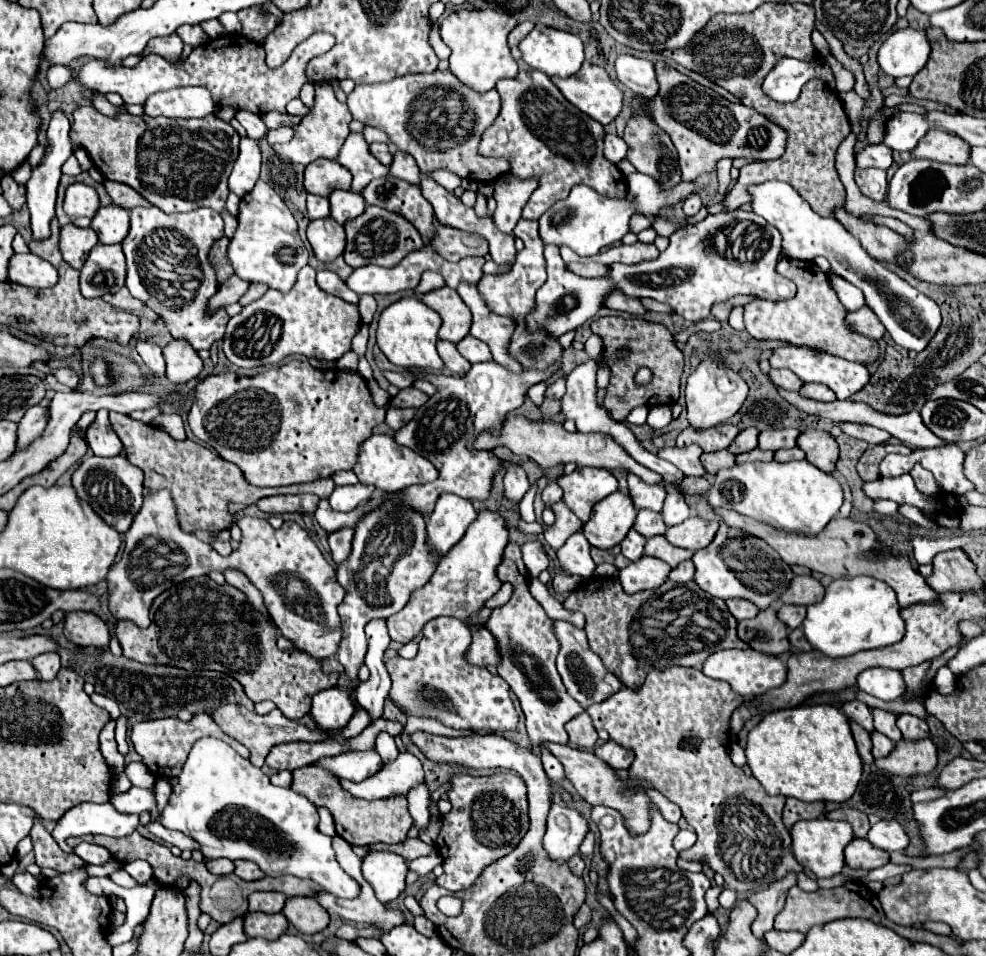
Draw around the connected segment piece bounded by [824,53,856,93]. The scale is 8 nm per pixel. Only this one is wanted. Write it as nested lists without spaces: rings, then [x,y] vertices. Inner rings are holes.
[[[830,53],[824,61],[830,65],[830,69],[832,69],[834,77],[836,77],[836,91],[838,91],[838,93],[848,93],[848,91],[852,91],[852,89],[854,89],[854,83],[856,83],[854,73],[852,73],[850,69],[846,69],[842,63],[838,63],[832,53]]]

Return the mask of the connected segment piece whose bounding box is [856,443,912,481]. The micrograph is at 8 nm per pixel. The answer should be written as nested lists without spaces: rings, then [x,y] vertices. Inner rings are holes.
[[[882,443],[882,445],[874,445],[870,449],[864,451],[864,455],[860,457],[858,465],[856,465],[856,471],[858,475],[864,479],[864,481],[874,481],[880,477],[878,473],[878,465],[880,461],[884,459],[884,455],[888,453],[902,453],[902,455],[908,455],[912,449],[904,443]]]

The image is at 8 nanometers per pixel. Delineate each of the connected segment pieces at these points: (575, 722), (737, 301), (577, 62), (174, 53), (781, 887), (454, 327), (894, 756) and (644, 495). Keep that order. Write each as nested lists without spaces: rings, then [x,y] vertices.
[[[586,711],[566,723],[566,733],[568,733],[570,743],[574,743],[578,747],[594,747],[596,739],[598,739],[592,719]]]
[[[732,297],[732,299],[724,301],[724,303],[716,303],[716,305],[710,309],[710,313],[712,313],[718,321],[726,321],[732,307],[736,307],[736,305],[746,305],[746,303],[750,303],[750,301],[752,301],[752,297]]]
[[[536,25],[528,37],[520,41],[522,59],[538,71],[554,77],[570,77],[584,63],[584,45],[578,35]]]
[[[176,33],[168,35],[168,37],[156,37],[148,43],[148,47],[144,49],[142,55],[160,55],[168,63],[174,65],[182,57],[182,41],[180,41],[180,37],[176,37]]]
[[[788,873],[786,877],[770,883],[770,887],[764,889],[762,893],[752,893],[748,897],[752,901],[752,905],[758,909],[758,917],[752,923],[752,933],[756,937],[764,937],[764,933],[772,929],[774,917],[784,907],[786,893],[788,893],[790,887],[796,885],[796,881],[798,881],[798,875],[796,873]]]
[[[450,287],[436,289],[428,295],[424,295],[422,301],[430,309],[440,313],[440,317],[444,319],[444,323],[440,327],[440,339],[458,343],[464,335],[468,335],[468,329],[472,325],[472,313],[454,289],[450,289]]]
[[[930,739],[922,741],[898,741],[890,755],[874,761],[878,769],[886,769],[890,773],[912,777],[930,773],[936,767],[936,747]]]
[[[628,473],[628,489],[630,489],[630,497],[632,497],[636,509],[652,509],[652,511],[662,509],[664,497],[666,497],[664,485],[660,485],[660,483],[648,485],[634,473]]]

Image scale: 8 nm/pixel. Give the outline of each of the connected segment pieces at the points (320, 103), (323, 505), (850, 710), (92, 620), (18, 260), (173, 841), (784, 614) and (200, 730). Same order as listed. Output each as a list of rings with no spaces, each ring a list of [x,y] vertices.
[[[314,83],[316,85],[316,103],[312,107],[312,111],[302,119],[302,123],[296,127],[292,141],[282,143],[282,145],[274,145],[276,153],[280,153],[280,157],[288,157],[294,163],[302,163],[308,165],[320,157],[324,159],[336,159],[340,145],[346,141],[350,129],[348,123],[352,121],[352,115],[348,111],[346,103],[340,103],[334,97],[334,91],[328,83]]]
[[[320,499],[314,517],[316,517],[316,521],[320,523],[322,529],[328,529],[328,533],[332,533],[332,531],[336,531],[336,529],[340,529],[340,527],[344,527],[344,525],[354,527],[356,521],[358,521],[364,513],[368,513],[370,507],[374,507],[374,505],[378,505],[378,503],[380,503],[380,499],[374,499],[372,503],[364,503],[364,505],[360,505],[360,507],[354,509],[354,511],[338,513],[338,511],[334,511],[334,509],[328,505],[328,499]]]
[[[854,699],[854,701],[848,701],[842,705],[842,711],[846,713],[848,719],[856,721],[858,725],[862,725],[866,731],[874,731],[874,725],[872,725],[872,711],[866,703]]]
[[[70,611],[64,619],[64,635],[78,647],[108,647],[110,633],[106,623],[86,611]]]
[[[28,253],[28,255],[14,255],[10,261],[8,277],[12,283],[46,289],[58,283],[58,271],[48,261]]]
[[[158,821],[148,823],[146,827],[148,827],[148,831],[150,831],[150,833],[154,833],[158,839],[162,839],[162,841],[166,841],[166,843],[170,843],[170,845],[178,847],[180,851],[184,851],[184,849],[200,851],[200,845],[198,845],[192,837],[188,837],[188,835],[184,835],[184,833],[180,833],[180,831],[168,831],[168,829],[164,829]]]
[[[782,605],[778,609],[778,617],[780,621],[784,621],[788,625],[788,629],[796,629],[802,625],[804,617],[806,617],[806,607],[796,607],[796,605]]]
[[[196,713],[190,721],[180,721],[178,717],[164,717],[164,719],[152,719],[132,725],[132,745],[136,753],[142,757],[142,763],[156,775],[156,777],[178,777],[180,769],[194,745],[196,739],[214,735],[218,739],[228,737],[224,731],[218,729],[218,725],[212,721],[206,713]]]

